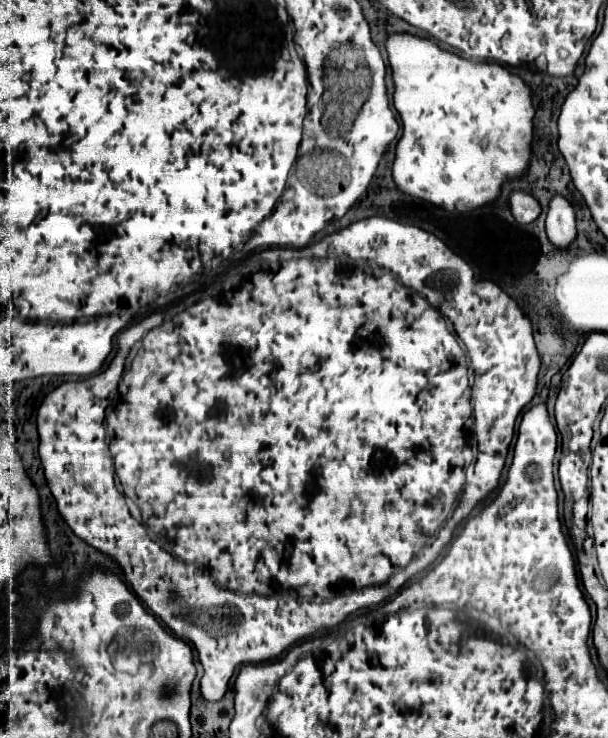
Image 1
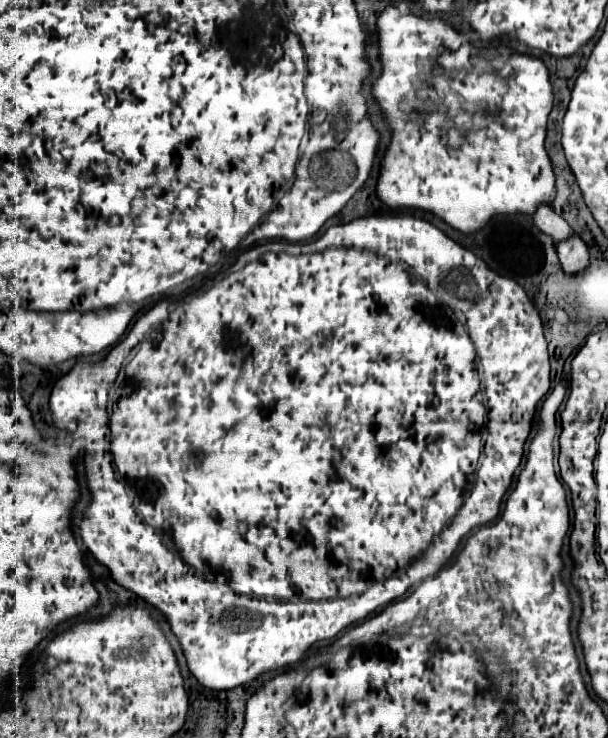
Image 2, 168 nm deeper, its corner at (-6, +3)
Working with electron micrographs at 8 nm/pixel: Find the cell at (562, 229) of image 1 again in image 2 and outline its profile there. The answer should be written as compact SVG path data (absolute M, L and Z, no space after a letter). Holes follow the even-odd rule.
M571 233L569 239L557 241L557 253L559 253L559 259L561 259L565 273L573 275L589 265L587 245L583 243L583 239L577 233Z

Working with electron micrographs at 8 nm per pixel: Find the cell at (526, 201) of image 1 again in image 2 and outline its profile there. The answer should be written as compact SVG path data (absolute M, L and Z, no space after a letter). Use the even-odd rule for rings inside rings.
M549 205L537 207L537 213L533 213L533 223L537 229L551 235L555 241L561 241L563 237L571 235L571 227L567 225L567 221L561 215L557 215Z

